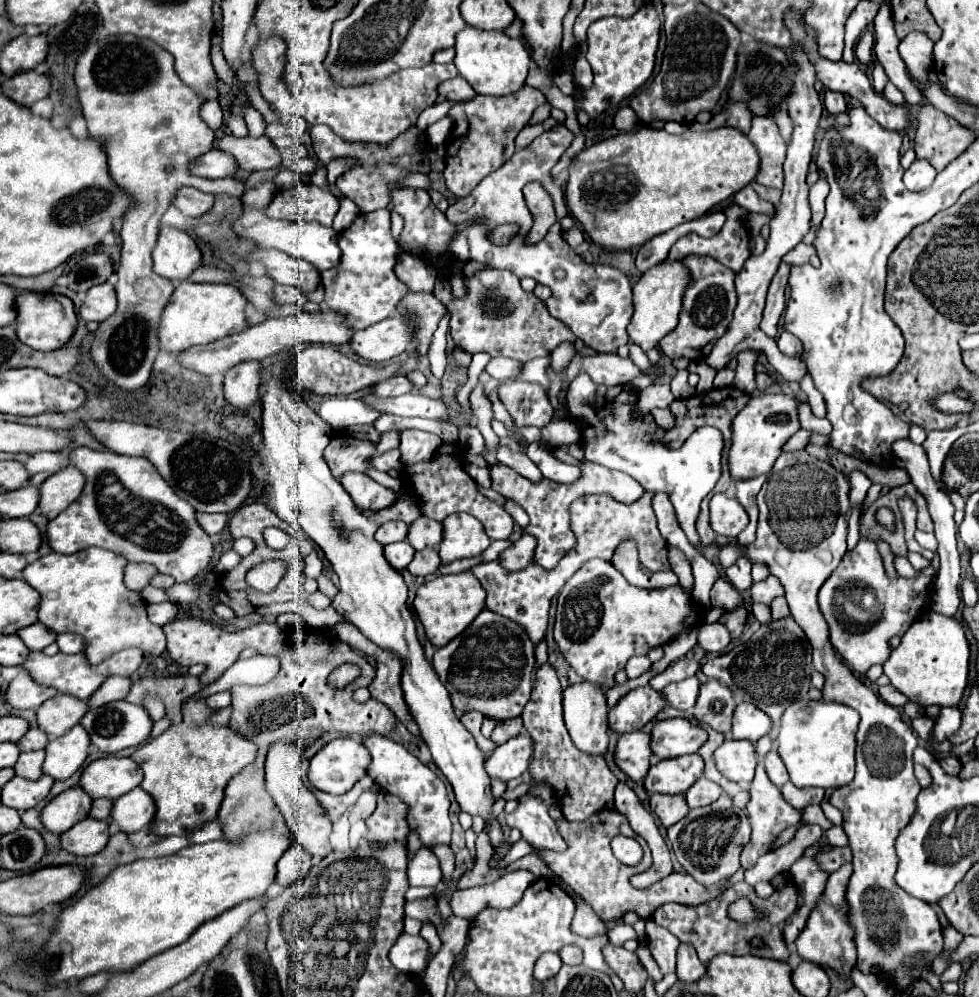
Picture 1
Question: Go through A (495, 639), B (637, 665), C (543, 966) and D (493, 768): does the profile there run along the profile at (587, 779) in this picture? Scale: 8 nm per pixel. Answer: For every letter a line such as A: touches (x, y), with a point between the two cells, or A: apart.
A: touches (530, 694)
B: apart
C: apart
D: touches (532, 748)

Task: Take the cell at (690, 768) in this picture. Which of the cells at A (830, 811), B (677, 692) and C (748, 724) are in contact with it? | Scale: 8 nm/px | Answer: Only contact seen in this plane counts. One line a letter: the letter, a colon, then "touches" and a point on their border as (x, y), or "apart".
A: apart
B: apart
C: apart

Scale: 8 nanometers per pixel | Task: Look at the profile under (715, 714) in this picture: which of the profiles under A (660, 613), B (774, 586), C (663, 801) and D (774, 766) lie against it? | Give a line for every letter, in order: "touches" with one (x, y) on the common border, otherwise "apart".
A: apart
B: apart
C: apart
D: apart

